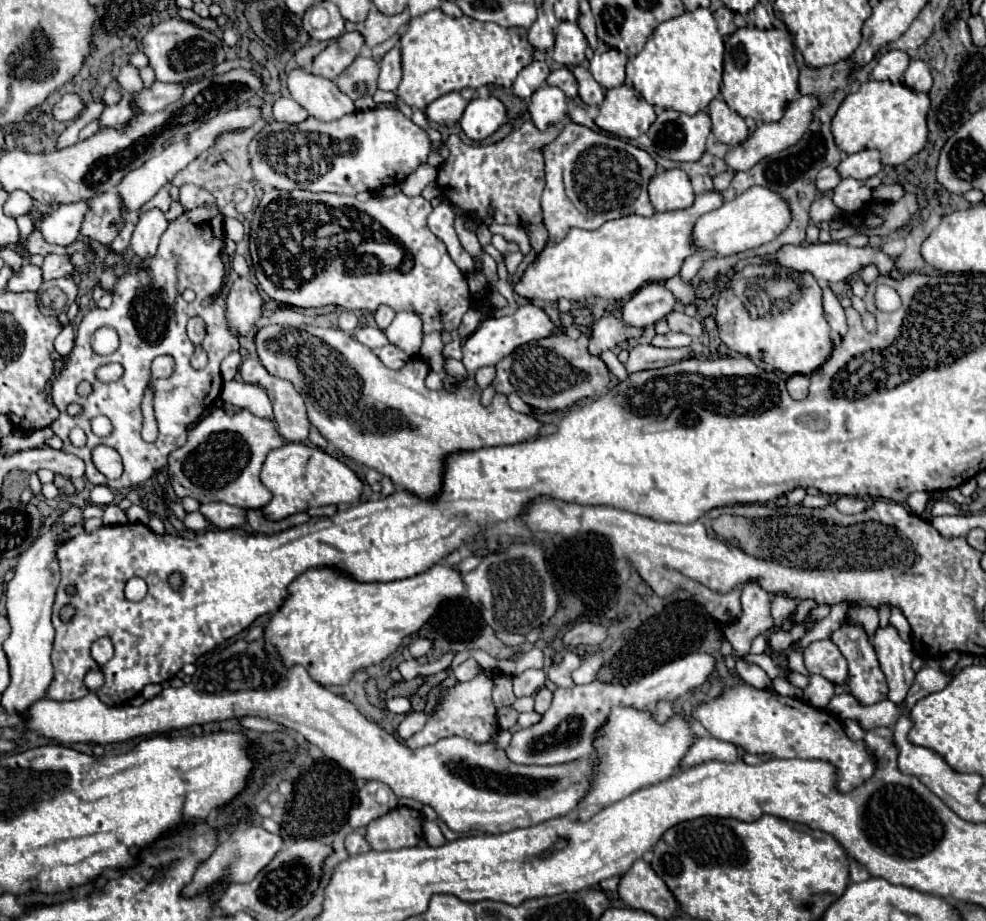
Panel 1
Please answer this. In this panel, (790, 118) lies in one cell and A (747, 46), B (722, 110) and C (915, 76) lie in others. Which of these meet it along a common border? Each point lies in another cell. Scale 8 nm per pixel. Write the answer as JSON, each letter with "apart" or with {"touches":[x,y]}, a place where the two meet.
{"A":{"touches":[783,113]},"B":{"touches":[742,141]},"C":"apart"}

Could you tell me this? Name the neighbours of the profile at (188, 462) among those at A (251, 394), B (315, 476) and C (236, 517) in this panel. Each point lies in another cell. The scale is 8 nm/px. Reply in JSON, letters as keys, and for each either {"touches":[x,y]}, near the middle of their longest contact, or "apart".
{"A":{"touches":[255,414]},"B":{"touches":[260,471]},"C":{"touches":[225,503]}}

